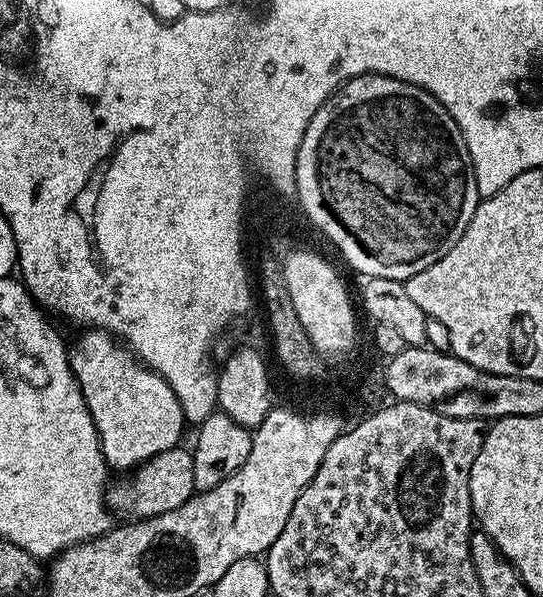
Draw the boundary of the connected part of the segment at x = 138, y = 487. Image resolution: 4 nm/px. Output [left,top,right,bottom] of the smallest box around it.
[105,445,194,520]

